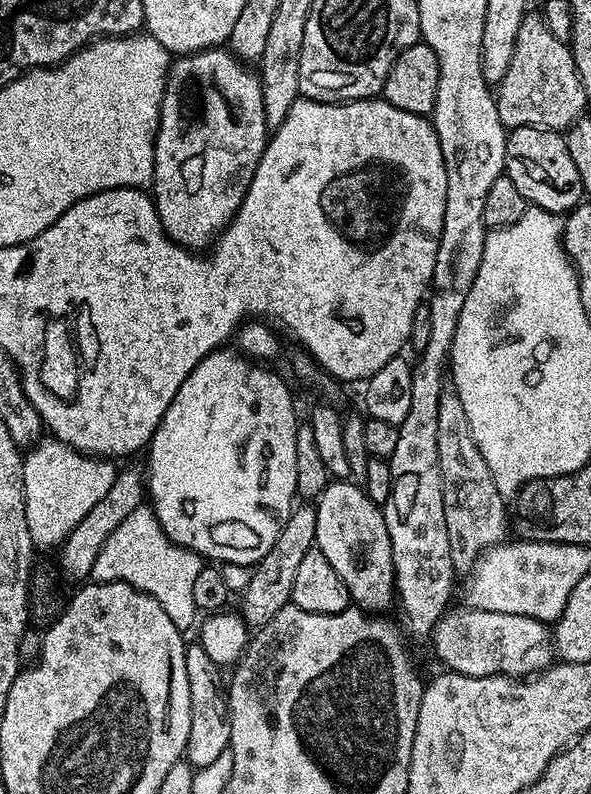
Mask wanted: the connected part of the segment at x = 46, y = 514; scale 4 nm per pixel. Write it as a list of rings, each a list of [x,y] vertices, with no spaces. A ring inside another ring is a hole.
[[[44,438],[34,444],[25,453],[23,462],[27,530],[33,545],[39,549],[62,544],[70,530],[110,490],[118,471],[113,461],[87,456],[55,438]]]

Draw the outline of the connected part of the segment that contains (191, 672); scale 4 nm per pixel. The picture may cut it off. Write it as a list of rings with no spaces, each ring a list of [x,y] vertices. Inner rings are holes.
[[[199,642],[189,643],[184,649],[184,657],[186,658],[186,674],[190,682],[190,738],[188,739],[188,747],[186,749],[186,759],[193,768],[198,769],[202,766],[210,766],[210,762],[215,762],[215,760],[218,759],[218,754],[229,751],[228,739],[230,738],[230,718],[228,717],[228,702],[226,699],[226,680],[225,677],[220,677],[220,672],[222,672],[221,665],[216,664],[214,658],[210,658],[210,654],[206,654],[206,650],[202,650],[202,646]]]

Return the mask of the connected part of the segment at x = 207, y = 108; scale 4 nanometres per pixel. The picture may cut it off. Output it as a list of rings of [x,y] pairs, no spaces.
[[[224,46],[177,55],[168,65],[150,195],[156,201],[156,213],[164,231],[189,250],[207,249],[236,217],[270,139],[270,129],[264,122],[260,77],[248,68],[251,67]]]

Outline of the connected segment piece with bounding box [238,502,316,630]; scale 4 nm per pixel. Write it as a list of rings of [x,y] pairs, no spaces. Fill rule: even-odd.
[[[304,502],[293,507],[287,522],[282,526],[274,546],[254,566],[252,577],[240,596],[239,615],[243,616],[244,623],[249,629],[255,630],[270,623],[274,614],[282,610],[292,599],[294,590],[294,573],[298,571],[298,562],[316,543],[316,510],[311,503]],[[301,507],[301,508],[300,508]]]

